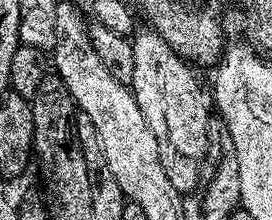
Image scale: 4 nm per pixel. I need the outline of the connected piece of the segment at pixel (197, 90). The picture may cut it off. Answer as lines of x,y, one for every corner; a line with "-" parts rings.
151,30
140,32
132,40
135,58
129,87
140,106
140,114
144,114
144,122
148,122
152,134
156,134
160,162
164,166
164,174
168,174
168,182
172,182
172,186
180,194
190,194
204,180
202,163
210,148
212,104
208,99
207,89
205,92
201,82
194,77
195,69
181,53
160,34

